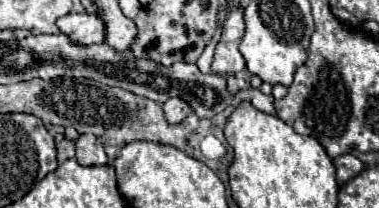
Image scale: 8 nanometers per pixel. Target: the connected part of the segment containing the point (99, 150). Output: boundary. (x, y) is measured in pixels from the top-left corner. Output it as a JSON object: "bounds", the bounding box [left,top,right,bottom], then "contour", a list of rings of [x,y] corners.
{"bounds":[76,135,106,165],"contour":[[[80,135],[76,139],[76,161],[80,165],[106,165],[104,145],[94,135]]]}

